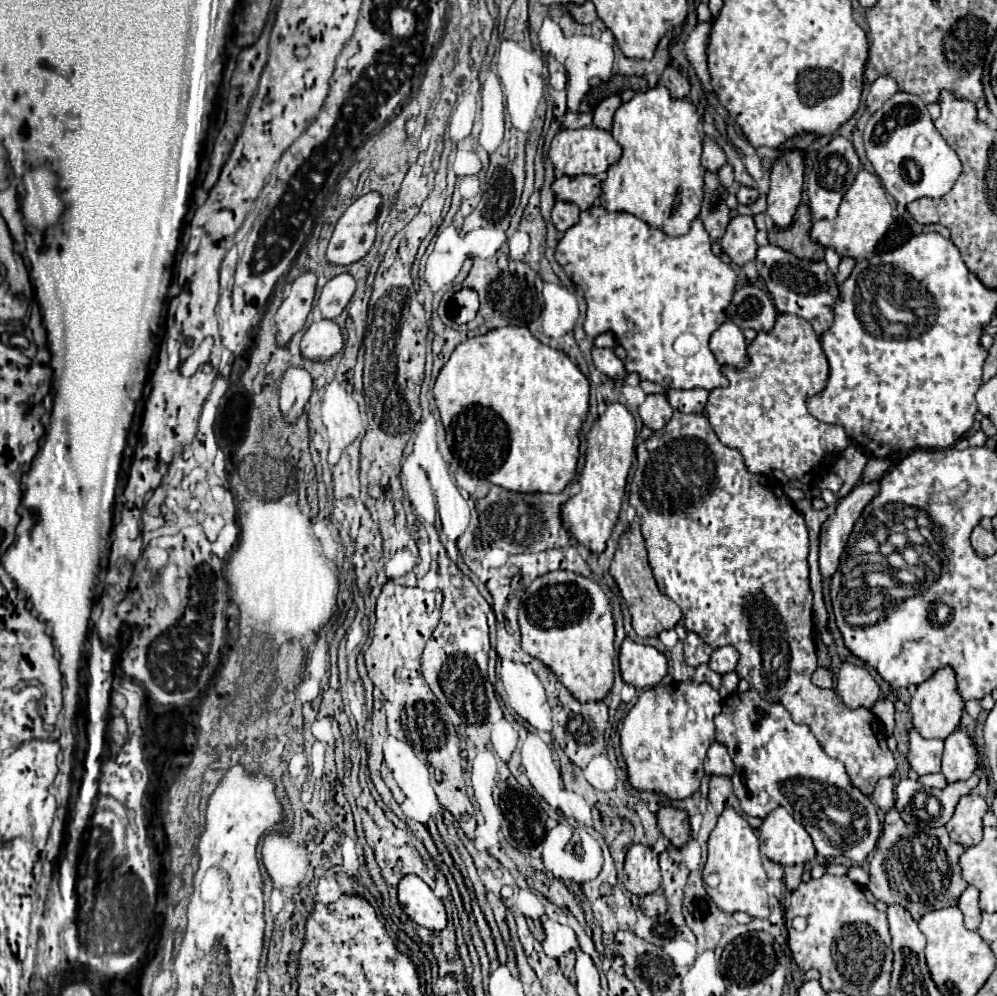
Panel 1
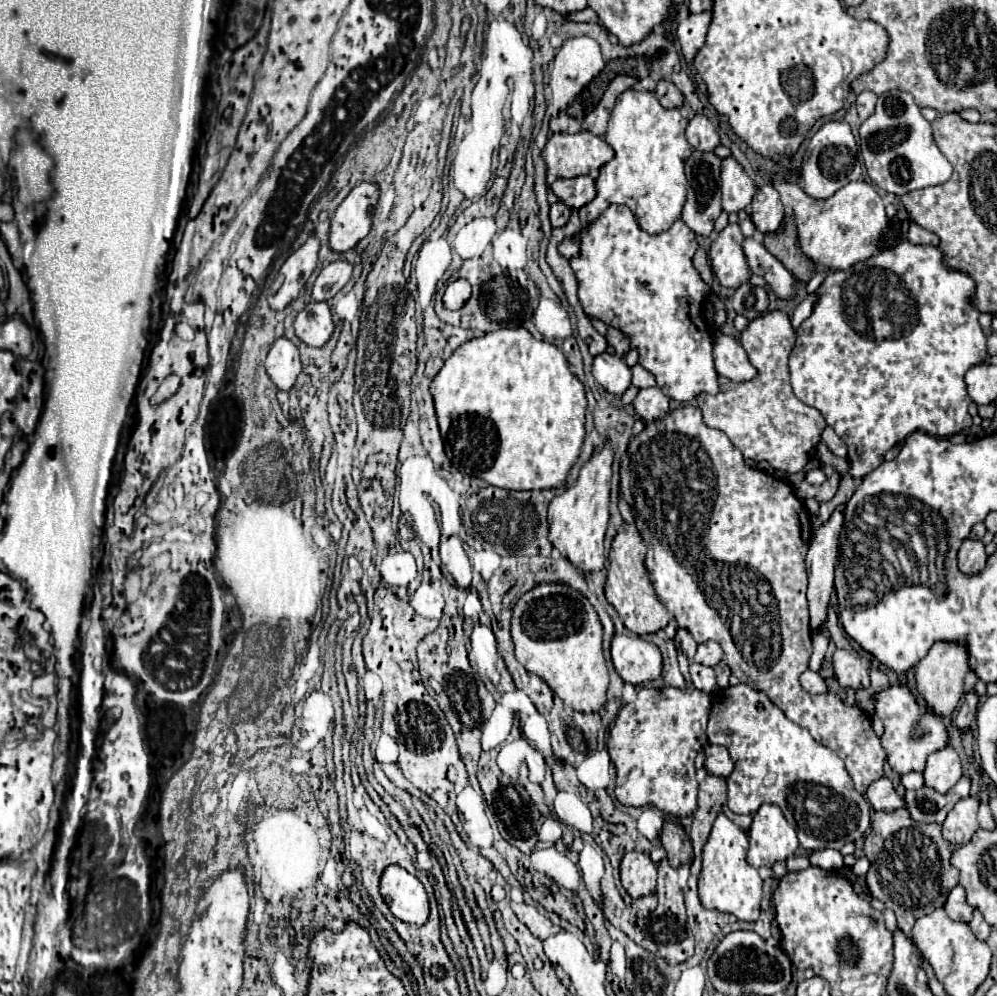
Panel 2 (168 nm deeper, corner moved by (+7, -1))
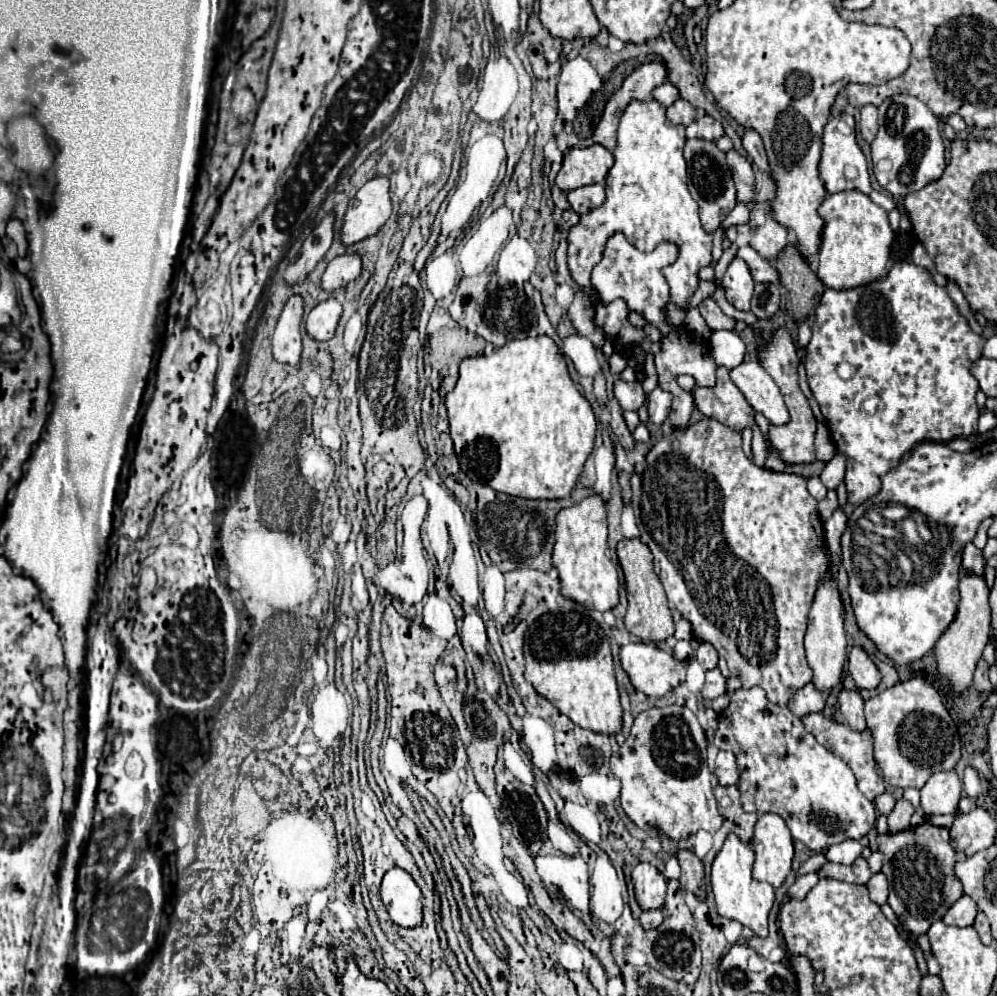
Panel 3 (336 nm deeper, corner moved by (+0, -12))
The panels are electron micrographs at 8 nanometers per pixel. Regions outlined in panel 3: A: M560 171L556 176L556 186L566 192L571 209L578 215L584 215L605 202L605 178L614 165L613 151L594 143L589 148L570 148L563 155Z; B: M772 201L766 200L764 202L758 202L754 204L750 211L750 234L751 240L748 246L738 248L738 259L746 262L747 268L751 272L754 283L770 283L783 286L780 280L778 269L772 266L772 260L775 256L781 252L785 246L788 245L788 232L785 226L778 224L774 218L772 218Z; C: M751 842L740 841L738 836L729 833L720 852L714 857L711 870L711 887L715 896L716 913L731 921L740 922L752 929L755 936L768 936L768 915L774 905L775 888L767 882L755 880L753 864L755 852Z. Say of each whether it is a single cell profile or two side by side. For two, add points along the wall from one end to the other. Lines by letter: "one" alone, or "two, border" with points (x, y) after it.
A: two, border (603, 184), (598, 182), (582, 185), (566, 192)
B: two, border (748, 245), (759, 255), (771, 261)
C: one

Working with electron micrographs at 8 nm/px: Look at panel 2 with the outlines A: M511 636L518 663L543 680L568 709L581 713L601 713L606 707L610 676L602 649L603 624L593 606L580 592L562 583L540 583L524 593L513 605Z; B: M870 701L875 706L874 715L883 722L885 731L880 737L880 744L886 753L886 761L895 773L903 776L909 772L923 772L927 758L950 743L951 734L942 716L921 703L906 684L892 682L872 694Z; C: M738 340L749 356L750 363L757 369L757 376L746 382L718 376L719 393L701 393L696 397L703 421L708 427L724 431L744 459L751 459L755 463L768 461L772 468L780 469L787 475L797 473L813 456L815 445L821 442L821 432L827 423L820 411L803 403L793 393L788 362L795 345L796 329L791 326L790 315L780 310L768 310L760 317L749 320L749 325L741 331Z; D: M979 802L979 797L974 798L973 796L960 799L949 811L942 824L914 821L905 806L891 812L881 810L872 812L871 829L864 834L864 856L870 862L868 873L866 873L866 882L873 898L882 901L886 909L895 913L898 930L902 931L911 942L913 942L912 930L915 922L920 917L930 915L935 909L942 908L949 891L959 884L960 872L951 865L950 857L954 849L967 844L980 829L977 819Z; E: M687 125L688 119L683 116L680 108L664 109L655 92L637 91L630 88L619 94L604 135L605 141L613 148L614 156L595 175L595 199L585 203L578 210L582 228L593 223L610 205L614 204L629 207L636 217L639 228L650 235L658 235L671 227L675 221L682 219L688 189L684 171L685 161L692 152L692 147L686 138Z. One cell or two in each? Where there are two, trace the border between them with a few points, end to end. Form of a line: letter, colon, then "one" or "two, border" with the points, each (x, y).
A: one
B: one
C: one
D: two, border (942, 824), (941, 835), (956, 847)
E: one

